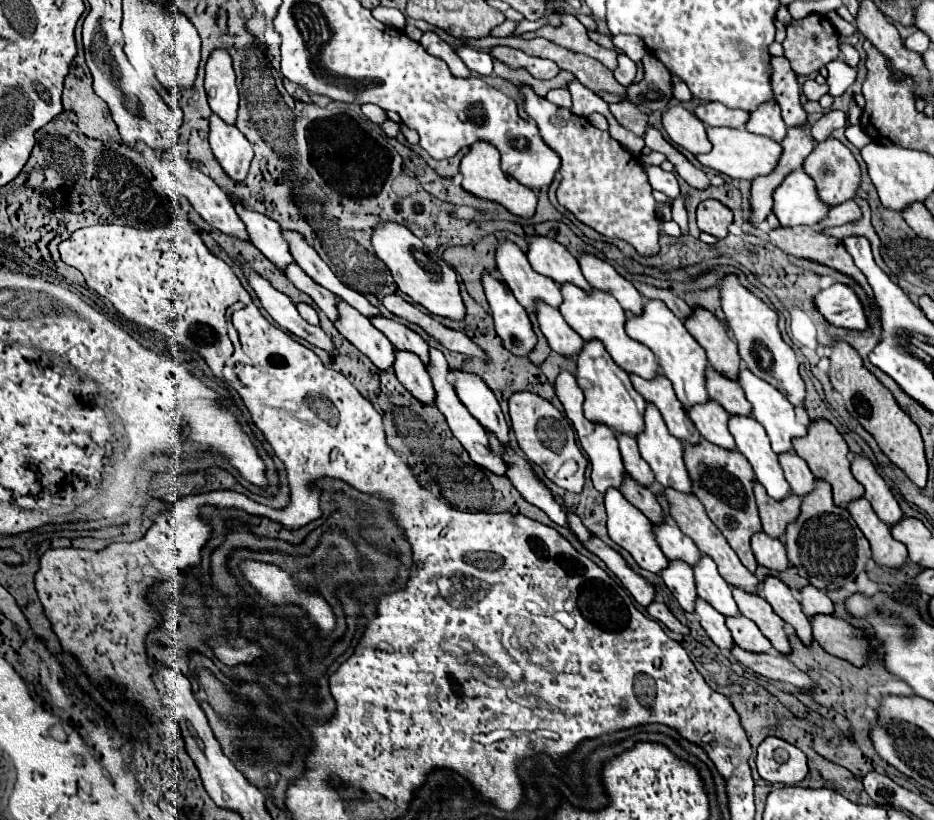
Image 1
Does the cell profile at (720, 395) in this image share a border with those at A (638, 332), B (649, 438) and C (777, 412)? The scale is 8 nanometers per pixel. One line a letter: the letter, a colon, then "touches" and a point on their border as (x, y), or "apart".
A: touches (705, 384)
B: apart
C: touches (745, 397)

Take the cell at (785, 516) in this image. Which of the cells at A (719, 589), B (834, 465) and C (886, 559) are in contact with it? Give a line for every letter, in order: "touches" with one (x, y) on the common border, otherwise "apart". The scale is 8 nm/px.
A: apart
B: apart
C: apart

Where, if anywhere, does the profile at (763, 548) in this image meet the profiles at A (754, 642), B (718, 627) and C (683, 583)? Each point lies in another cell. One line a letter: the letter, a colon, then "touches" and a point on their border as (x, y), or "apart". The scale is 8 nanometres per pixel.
A: apart
B: apart
C: apart

